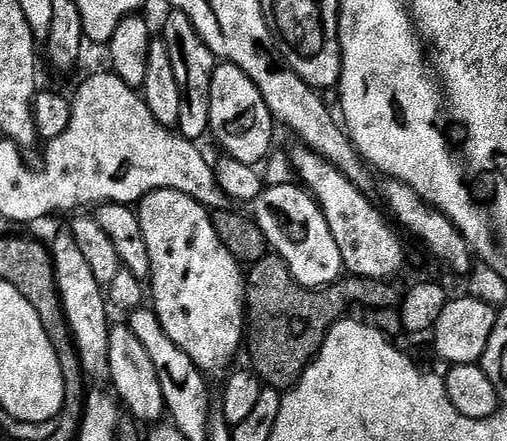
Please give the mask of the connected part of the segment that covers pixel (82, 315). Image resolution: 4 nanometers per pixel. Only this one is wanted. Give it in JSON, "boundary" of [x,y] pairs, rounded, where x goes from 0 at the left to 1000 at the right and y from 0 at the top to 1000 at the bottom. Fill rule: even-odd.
{"boundary":[[[124,512],[124,519],[107,535],[97,569],[108,605],[108,635],[114,639],[116,671],[122,676],[132,735],[140,744],[142,769],[154,794],[166,850],[178,864],[179,859],[213,864],[219,853],[215,839],[219,730],[211,721],[215,694],[201,646],[183,628],[183,617],[168,590],[168,580],[160,576],[138,515]]]}

